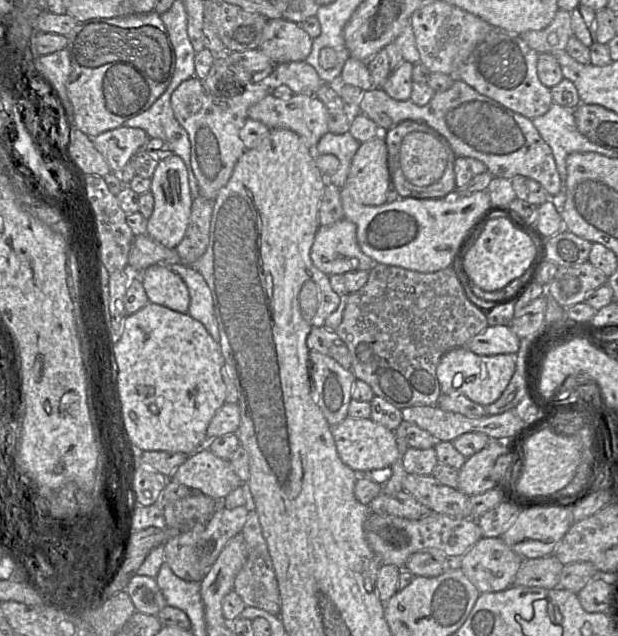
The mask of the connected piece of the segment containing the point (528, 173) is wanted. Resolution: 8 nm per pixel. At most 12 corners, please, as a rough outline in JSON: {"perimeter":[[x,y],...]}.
{"perimeter":[[459,78],[424,106],[383,89],[354,111],[381,133],[426,124],[493,177],[562,190],[532,121]]}

